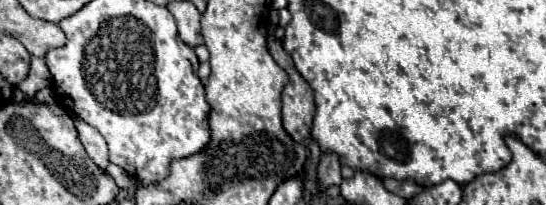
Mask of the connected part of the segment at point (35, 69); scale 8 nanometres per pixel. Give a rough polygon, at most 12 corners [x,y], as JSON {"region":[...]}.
{"region":[[31,59],[29,75],[17,85],[27,99],[51,87],[43,59]]}

